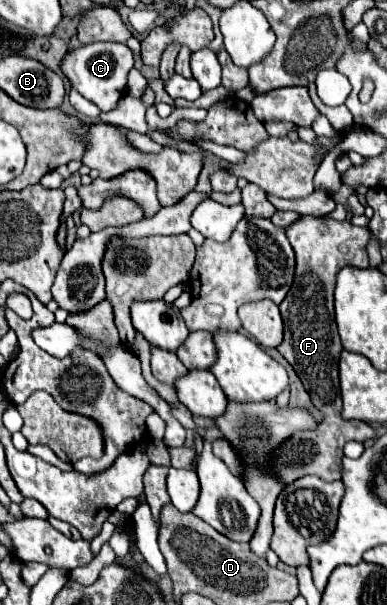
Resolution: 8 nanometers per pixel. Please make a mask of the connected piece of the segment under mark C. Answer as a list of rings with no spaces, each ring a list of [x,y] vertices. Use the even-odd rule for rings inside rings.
[[[91,43],[75,51],[69,51],[61,63],[63,73],[71,85],[89,101],[93,101],[101,113],[117,109],[121,97],[125,95],[127,73],[133,67],[133,55],[125,43]]]

